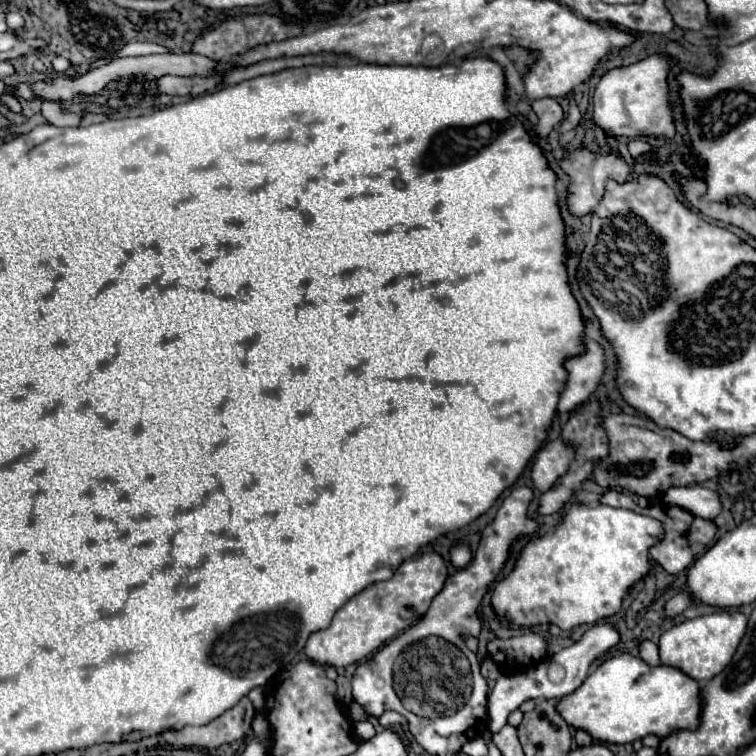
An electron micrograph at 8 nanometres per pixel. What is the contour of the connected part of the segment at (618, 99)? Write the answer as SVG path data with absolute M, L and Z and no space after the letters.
M649 55L639 63L605 73L593 97L595 123L601 129L607 129L611 135L645 135L651 139L673 139L675 117L667 75L675 63L677 59L671 55Z

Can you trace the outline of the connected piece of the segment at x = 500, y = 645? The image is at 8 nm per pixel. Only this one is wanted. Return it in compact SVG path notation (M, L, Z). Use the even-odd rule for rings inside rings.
M539 635L495 639L487 645L487 649L489 649L489 657L495 657L501 651L519 667L529 667L533 661L541 661L545 657L545 641Z

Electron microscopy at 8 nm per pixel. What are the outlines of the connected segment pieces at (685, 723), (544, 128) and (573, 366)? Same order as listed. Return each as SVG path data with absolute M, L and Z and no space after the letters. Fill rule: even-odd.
M621 653L607 659L595 673L591 673L573 695L563 697L557 703L557 709L569 725L585 729L597 741L633 743L645 735L667 737L667 733L675 733L675 729L695 729L695 721L699 721L699 689L699 683L691 681L685 673L679 673L679 669L671 669L669 665L651 667L641 657Z
M547 97L539 99L539 101L533 101L531 107L533 107L533 111L539 117L539 123L535 127L535 131L537 131L539 137L547 137L551 133L551 129L557 123L561 123L563 117L565 117L563 107L554 98Z
M585 339L585 347L587 347L585 355L573 357L565 363L569 371L569 379L565 391L561 393L559 413L569 413L577 405L585 403L595 393L603 377L605 371L603 347L593 339Z

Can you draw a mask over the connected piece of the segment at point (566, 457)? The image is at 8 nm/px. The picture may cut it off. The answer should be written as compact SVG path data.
M563 439L547 441L535 455L531 463L531 477L539 491L551 489L563 473L567 473L567 465L571 465L571 445Z

